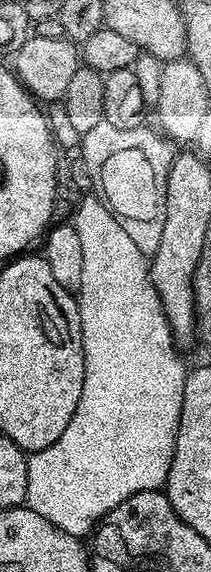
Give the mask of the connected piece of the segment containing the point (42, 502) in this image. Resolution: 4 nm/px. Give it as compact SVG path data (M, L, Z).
M103 198L79 200L75 204L74 225L78 229L78 238L82 240L82 285L78 292L78 302L80 304L80 324L82 325L82 345L84 346L84 384L82 385L82 397L78 397L78 409L74 409L74 417L70 425L62 432L62 437L54 441L41 451L34 451L28 455L28 502L26 506L38 517L46 517L50 525L58 525L62 533L70 533L77 537L91 536L94 528L103 520L105 515L109 515L126 497L134 497L134 493L143 491L158 491L167 484L170 465L174 457L174 445L176 444L176 430L180 424L180 414L182 413L182 397L184 396L184 377L186 366L180 360L180 355L176 352L177 340L172 333L172 327L168 324L166 313L162 309L162 301L152 284L152 278L148 272L149 260L140 252L138 245L134 245L118 225L114 213L104 204Z

